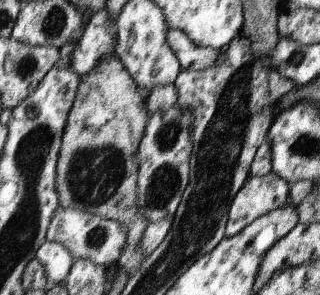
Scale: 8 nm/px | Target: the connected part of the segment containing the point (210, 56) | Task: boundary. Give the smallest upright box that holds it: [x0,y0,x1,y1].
[167,29,220,71]

